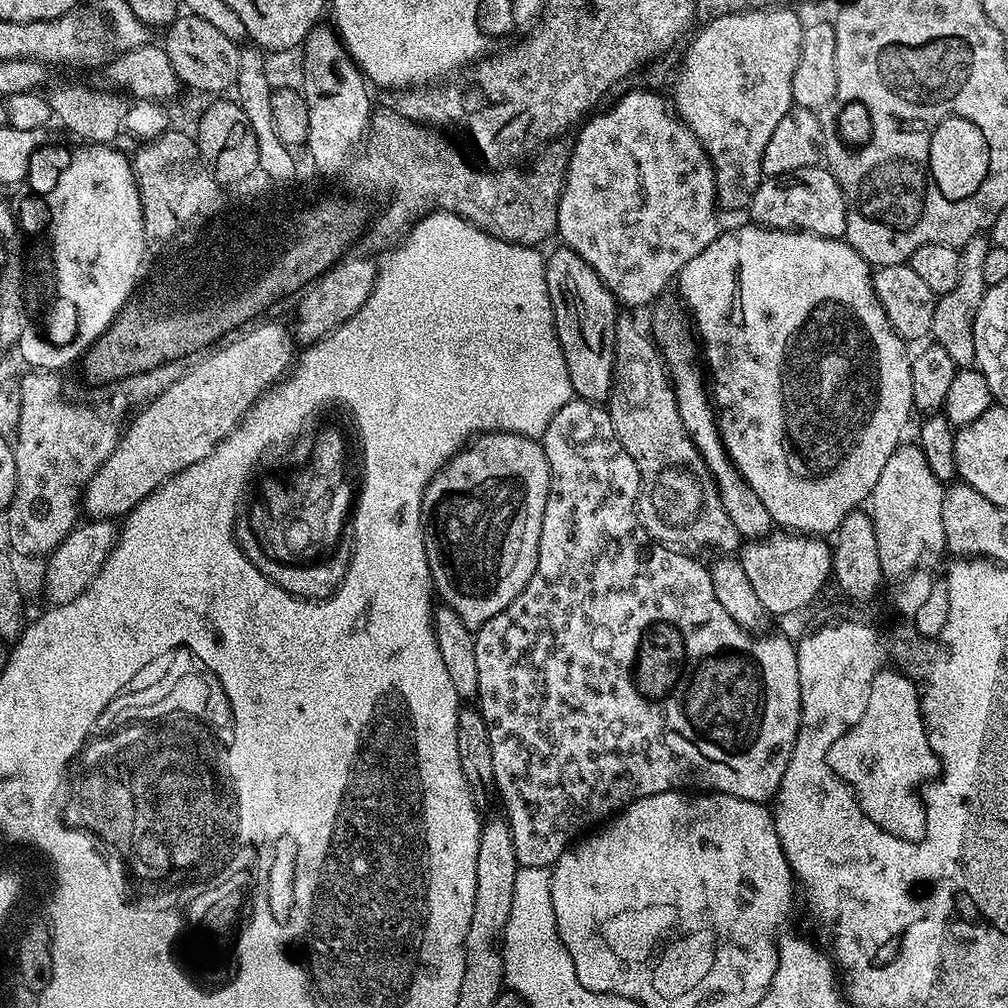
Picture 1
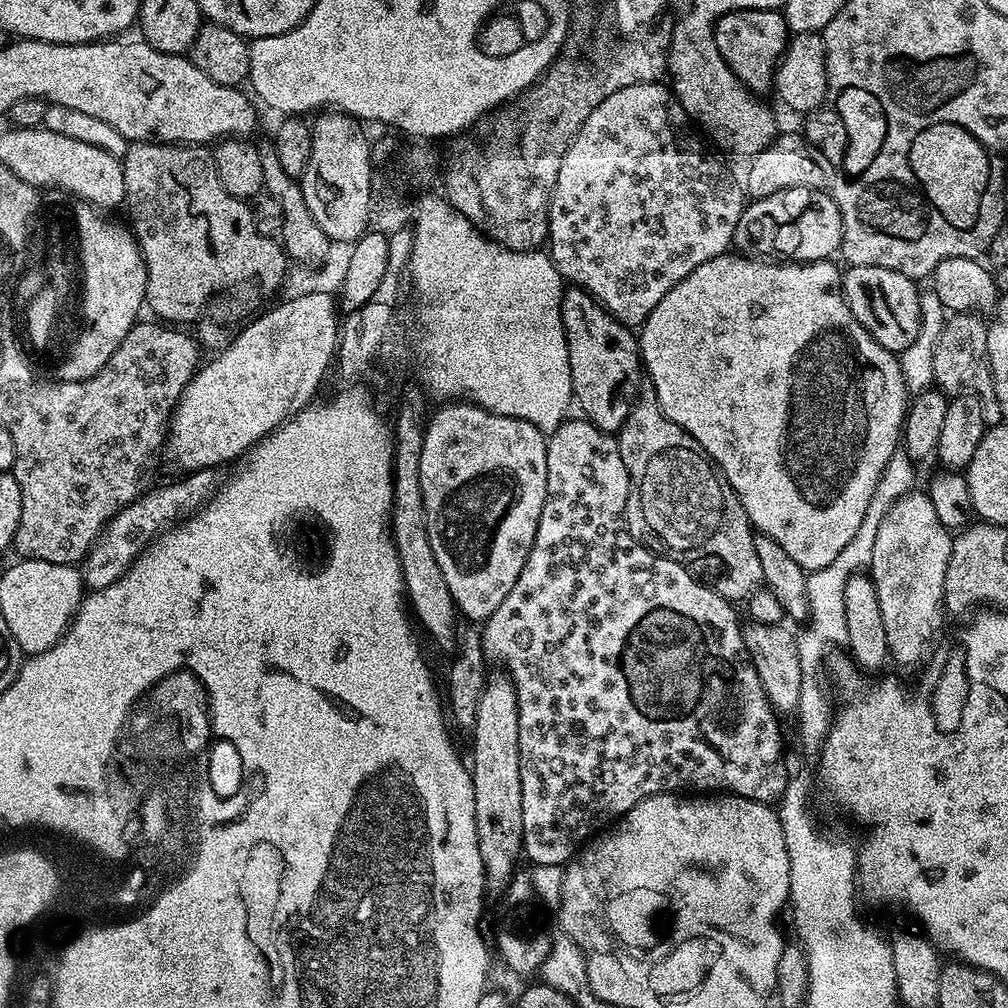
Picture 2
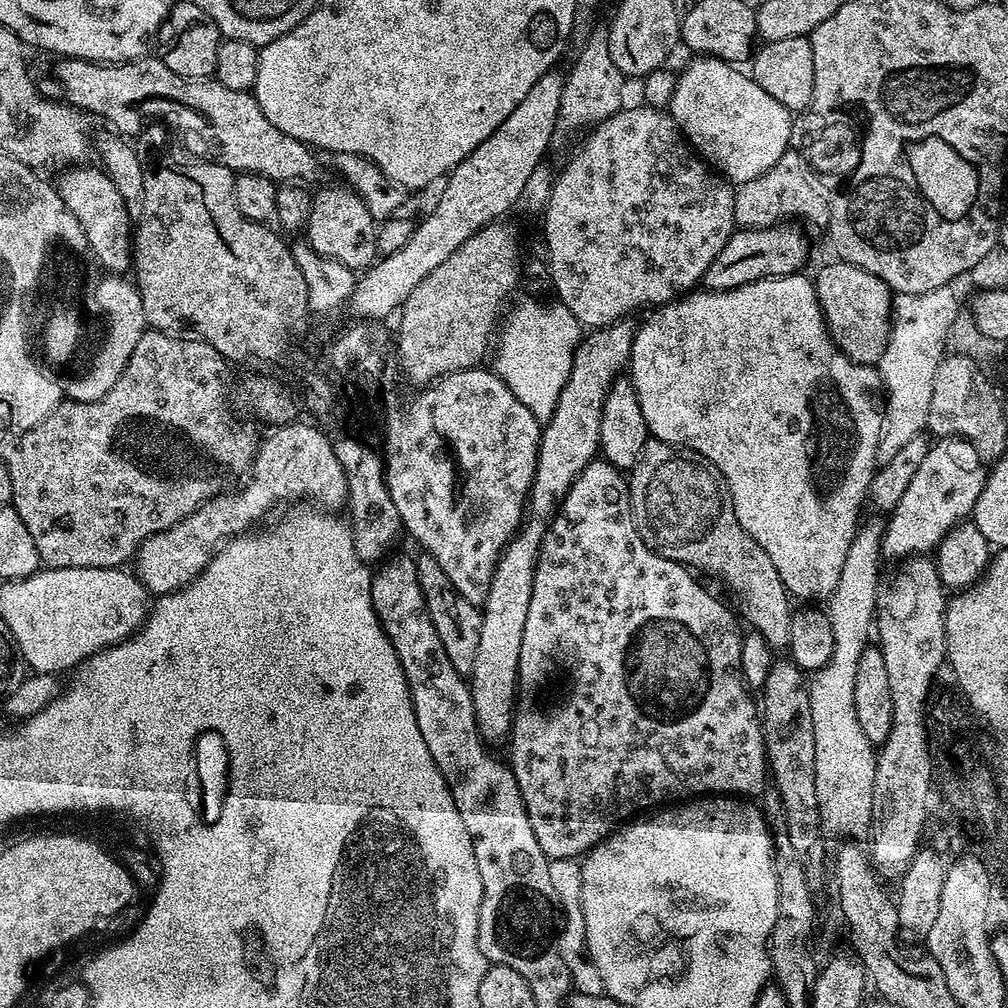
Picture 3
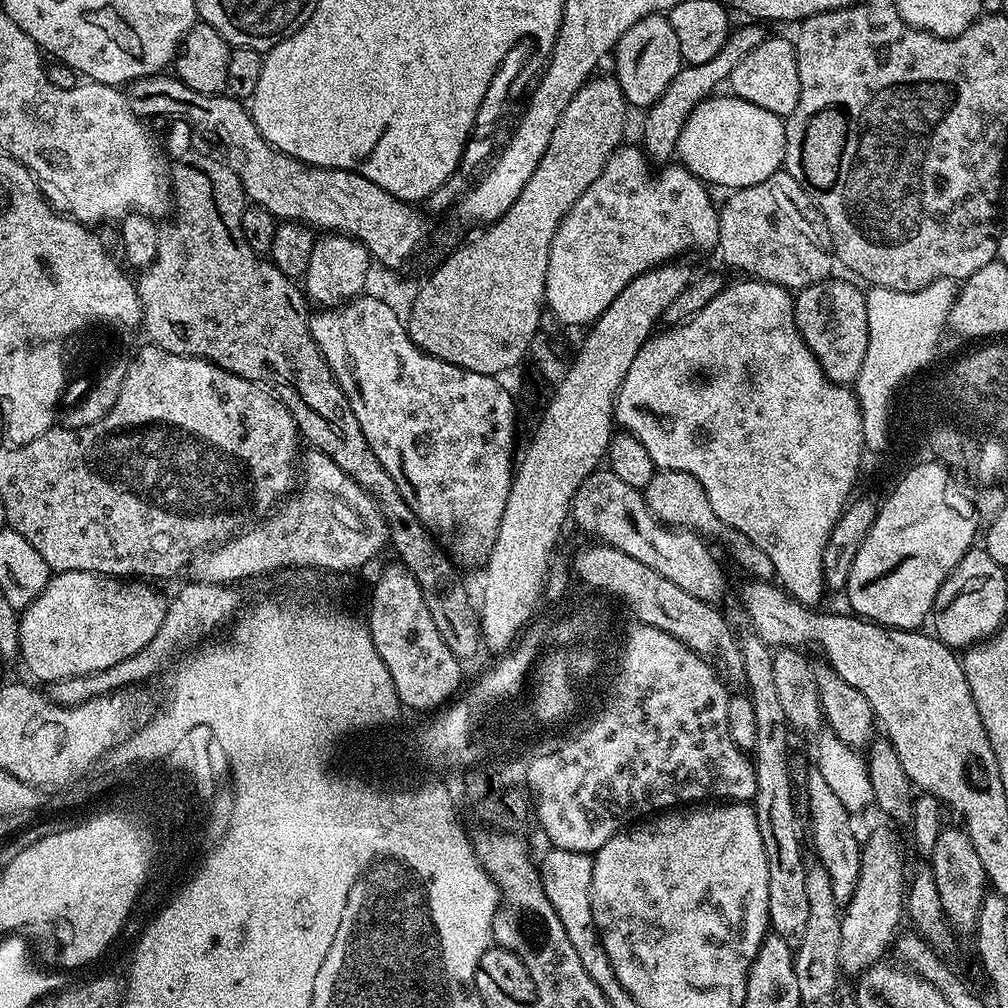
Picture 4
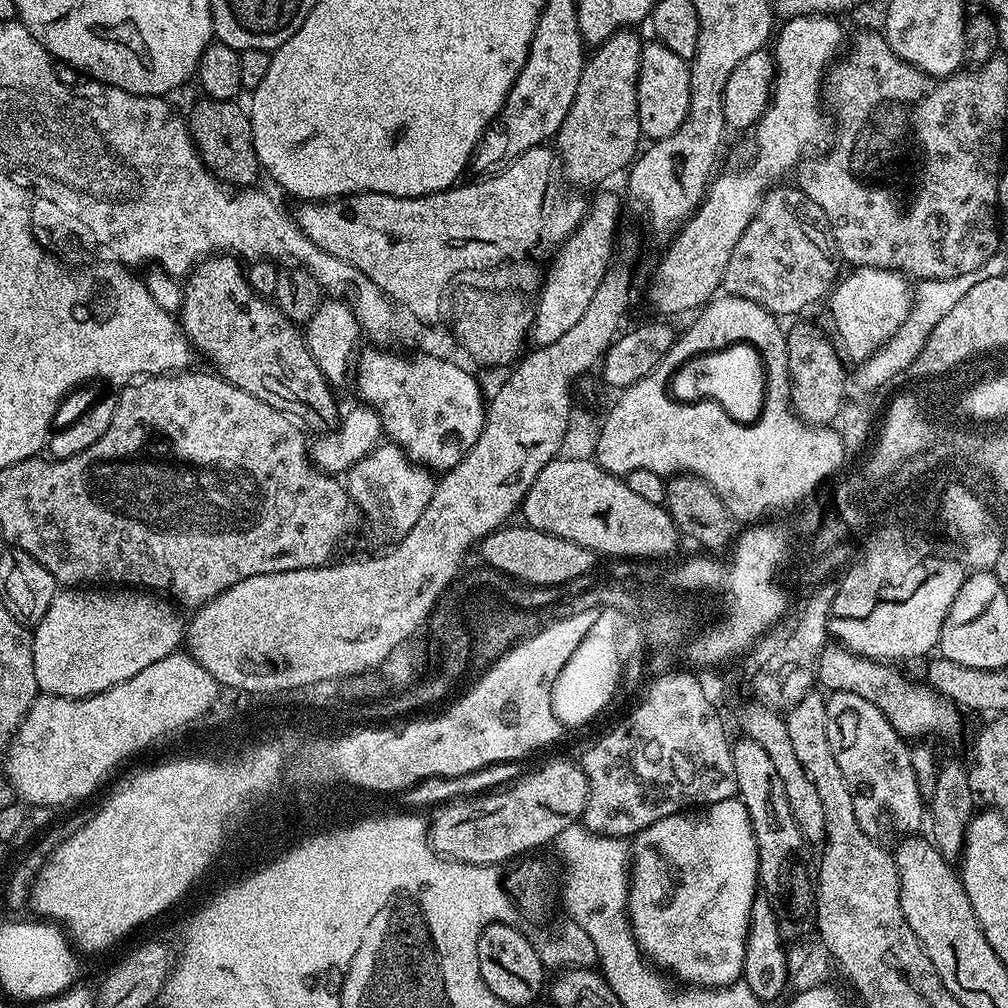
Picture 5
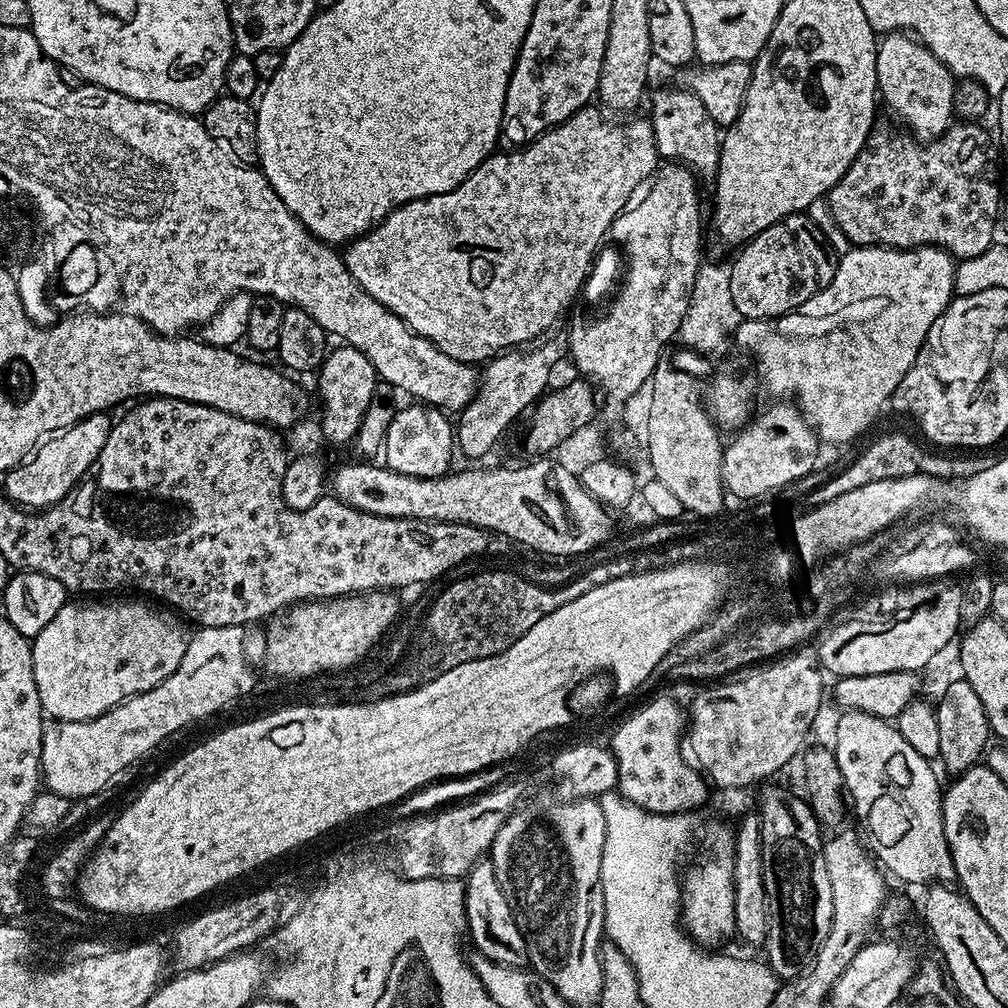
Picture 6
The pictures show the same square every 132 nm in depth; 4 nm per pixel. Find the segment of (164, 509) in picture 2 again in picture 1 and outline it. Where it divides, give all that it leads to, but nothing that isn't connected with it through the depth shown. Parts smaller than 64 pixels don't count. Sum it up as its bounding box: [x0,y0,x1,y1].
[44,518,118,606]

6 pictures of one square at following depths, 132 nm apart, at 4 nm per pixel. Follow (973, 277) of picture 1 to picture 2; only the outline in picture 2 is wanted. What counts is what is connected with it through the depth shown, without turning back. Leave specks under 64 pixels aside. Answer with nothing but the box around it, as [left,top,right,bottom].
[934,312,1001,425]

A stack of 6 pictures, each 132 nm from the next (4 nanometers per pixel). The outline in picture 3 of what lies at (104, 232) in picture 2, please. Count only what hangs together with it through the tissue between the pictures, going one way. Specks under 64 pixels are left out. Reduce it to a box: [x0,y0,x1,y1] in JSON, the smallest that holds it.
[63,274,146,402]

